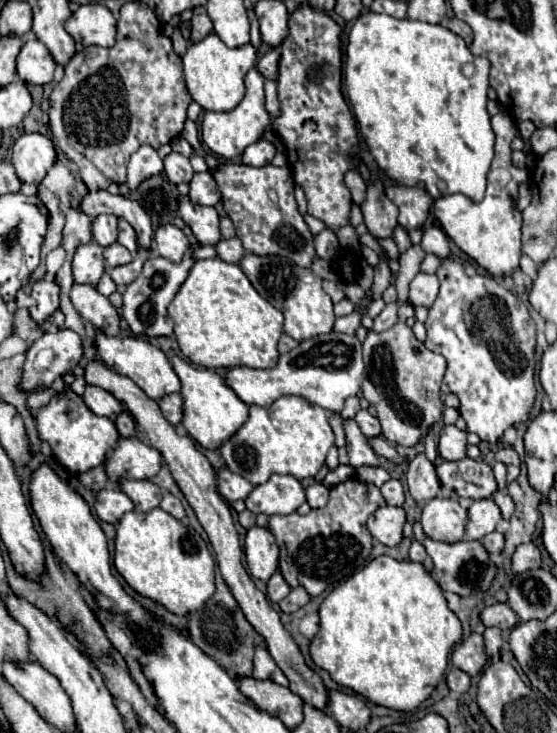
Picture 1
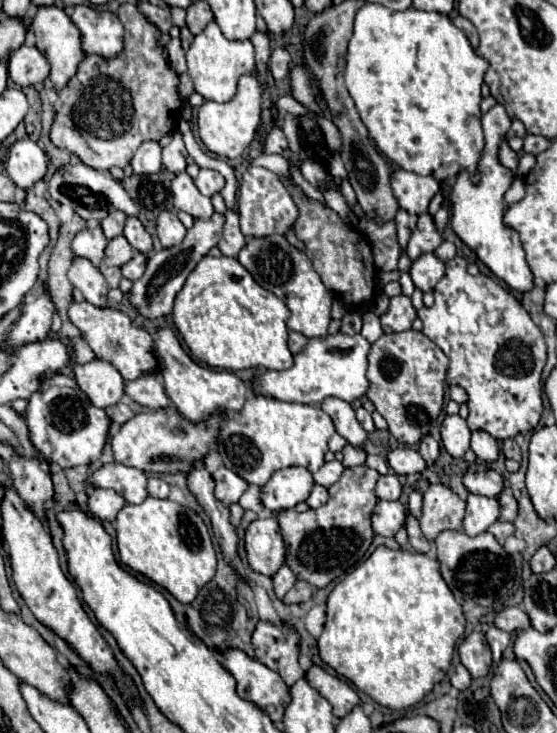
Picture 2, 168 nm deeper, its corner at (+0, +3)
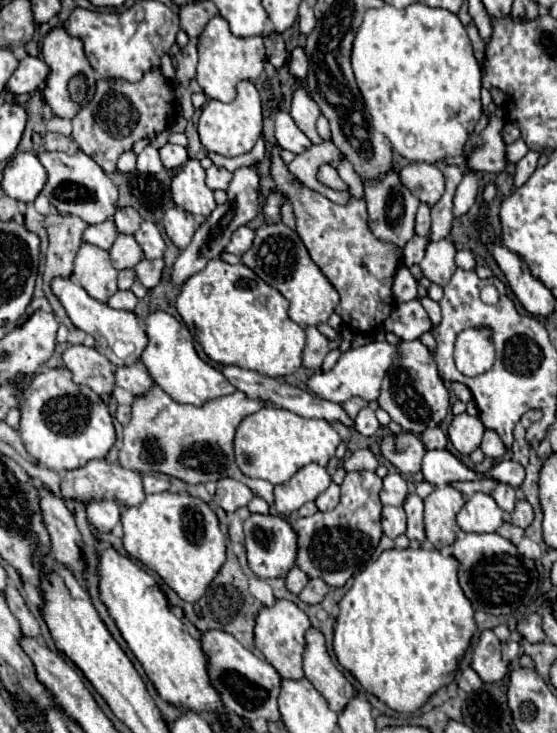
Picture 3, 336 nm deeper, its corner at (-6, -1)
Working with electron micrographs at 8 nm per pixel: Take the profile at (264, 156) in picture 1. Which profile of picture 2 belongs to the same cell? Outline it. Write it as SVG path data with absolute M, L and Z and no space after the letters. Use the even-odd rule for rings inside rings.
M274 124L272 132L268 134L268 140L264 144L264 152L266 154L282 154L288 148L288 140L284 136L284 132Z

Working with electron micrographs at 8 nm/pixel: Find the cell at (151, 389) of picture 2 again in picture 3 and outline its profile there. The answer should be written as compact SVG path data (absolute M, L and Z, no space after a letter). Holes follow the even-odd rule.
M138 362L136 366L126 366L126 368L116 368L116 380L118 380L118 386L128 390L134 398L138 396L144 396L152 386L154 386L154 380L150 378L146 366L142 362Z

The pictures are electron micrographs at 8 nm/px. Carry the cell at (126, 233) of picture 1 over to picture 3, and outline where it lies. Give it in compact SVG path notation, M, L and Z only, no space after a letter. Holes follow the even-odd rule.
M144 220L140 230L134 234L134 238L140 244L140 248L144 250L148 260L162 258L162 254L164 254L164 240L162 240L160 230L158 230L158 226L154 222Z

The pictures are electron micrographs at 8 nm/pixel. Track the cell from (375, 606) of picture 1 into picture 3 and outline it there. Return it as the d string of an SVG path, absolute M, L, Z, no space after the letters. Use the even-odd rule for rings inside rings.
M392 548L380 558L368 562L354 577L352 588L340 600L340 612L334 626L334 654L364 690L372 692L382 704L396 712L414 712L442 686L454 680L460 658L476 632L474 608L458 586L458 562L452 556L424 548Z

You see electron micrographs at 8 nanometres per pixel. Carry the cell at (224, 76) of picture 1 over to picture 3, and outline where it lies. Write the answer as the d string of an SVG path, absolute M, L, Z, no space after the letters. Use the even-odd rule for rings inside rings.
M222 16L212 18L204 32L198 38L198 68L196 68L196 80L202 86L204 94L212 100L220 102L232 102L236 98L236 86L242 80L254 82L262 72L266 64L266 54L264 54L264 44L260 36L254 38L236 38L228 22Z

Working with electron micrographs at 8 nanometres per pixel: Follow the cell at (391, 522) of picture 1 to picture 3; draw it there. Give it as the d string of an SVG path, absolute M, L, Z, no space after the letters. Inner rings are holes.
M400 506L382 508L382 530L386 536L396 538L406 532L406 512Z

